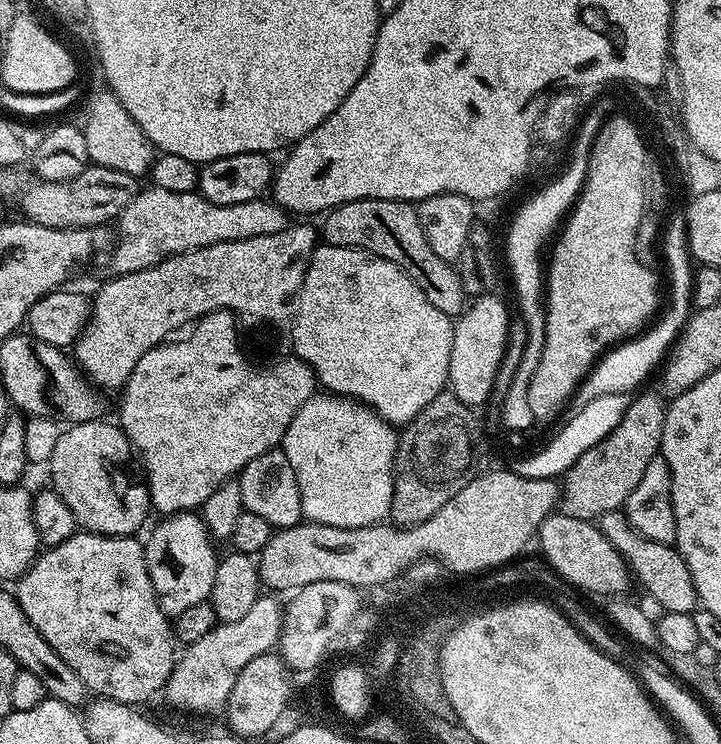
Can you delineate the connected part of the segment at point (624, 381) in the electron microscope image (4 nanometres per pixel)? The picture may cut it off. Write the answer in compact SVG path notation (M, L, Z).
M673 220L672 226L673 231L668 238L668 250L665 254L665 256L671 257L670 265L674 270L674 274L670 277L672 301L669 302L668 309L664 312L664 317L660 321L657 319L651 327L641 331L635 338L625 339L623 342L607 349L597 359L592 366L591 372L585 376L584 381L580 383L580 387L576 389L570 401L573 409L577 410L587 406L594 398L599 398L602 395L618 394L619 392L628 394L632 392L631 388L637 387L636 389L639 389L641 387L639 384L651 374L652 367L656 363L659 365L669 355L672 345L676 343L676 337L680 335L690 315L690 312L684 308L684 292L692 292L694 264L688 251L687 231L676 220Z

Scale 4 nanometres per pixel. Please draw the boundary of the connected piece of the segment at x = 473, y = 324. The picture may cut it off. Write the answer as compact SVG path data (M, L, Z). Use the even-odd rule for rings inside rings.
M487 294L475 297L460 313L454 324L454 342L450 346L450 370L447 387L469 408L479 409L479 404L488 400L492 387L496 384L496 375L500 372L500 363L504 360L504 347L508 344L508 308L496 297Z

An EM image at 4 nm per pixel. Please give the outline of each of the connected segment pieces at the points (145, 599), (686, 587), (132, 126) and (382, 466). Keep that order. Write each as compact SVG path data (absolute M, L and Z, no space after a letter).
M78 530L66 542L53 548L44 548L37 555L34 563L29 566L19 580L15 581L14 595L16 601L22 606L22 614L26 614L26 618L30 618L30 622L34 622L34 630L38 630L38 634L42 634L42 638L46 638L46 642L50 642L50 646L54 646L58 658L62 658L62 662L66 662L66 666L70 666L70 670L74 670L74 674L78 674L78 678L82 678L89 693L119 704L140 706L143 705L143 700L150 699L155 692L159 693L168 683L172 668L178 659L178 651L176 652L178 644L174 639L173 625L170 623L169 617L165 616L163 610L160 609L160 604L156 600L154 586L150 582L150 574L144 561L144 544L136 539L135 535L99 536L97 532Z
M623 511L604 513L598 519L600 532L614 550L627 562L628 570L633 581L636 580L644 587L643 591L649 596L658 598L662 602L665 612L677 612L678 614L693 613L698 607L694 578L682 558L682 554L676 551L671 544L662 542L650 542L650 538L642 538L634 526L624 517Z
M103 90L88 104L88 113L82 123L82 142L86 146L86 154L92 164L110 170L122 170L122 174L130 174L137 178L147 177L152 171L152 161L158 152L153 148L146 134L142 134L142 126L126 114L126 106L118 102L111 90Z
M331 394L312 396L294 414L282 447L294 469L294 478L298 478L305 521L361 528L389 519L396 481L398 432L371 408L358 400Z

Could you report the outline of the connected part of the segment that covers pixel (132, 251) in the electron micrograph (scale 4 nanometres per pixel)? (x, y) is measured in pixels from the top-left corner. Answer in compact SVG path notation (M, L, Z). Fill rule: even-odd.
M145 188L145 192L144 189L137 191L130 206L126 206L118 217L120 236L118 232L118 239L111 249L111 271L117 276L130 274L134 270L146 270L166 258L198 250L202 246L262 238L262 234L278 234L278 230L290 224L289 213L268 198L238 202L238 206L218 206L201 196L199 191L174 194L174 190Z

